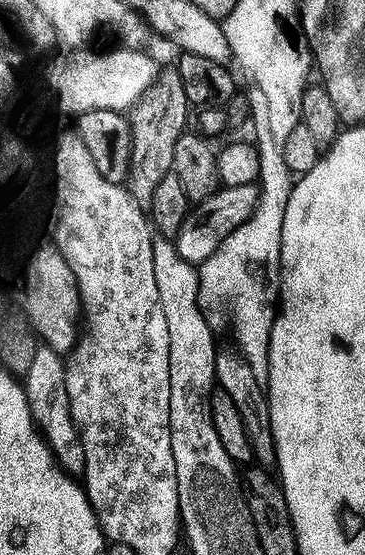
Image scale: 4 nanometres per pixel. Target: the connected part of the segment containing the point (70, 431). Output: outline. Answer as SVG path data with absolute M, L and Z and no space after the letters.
M38 345L35 361L23 375L23 385L29 411L33 423L40 430L42 438L53 453L53 460L70 476L81 476L85 473L85 457L81 434L77 431L77 421L71 416L71 408L67 400L67 380L65 379L65 363L62 355L54 347Z

